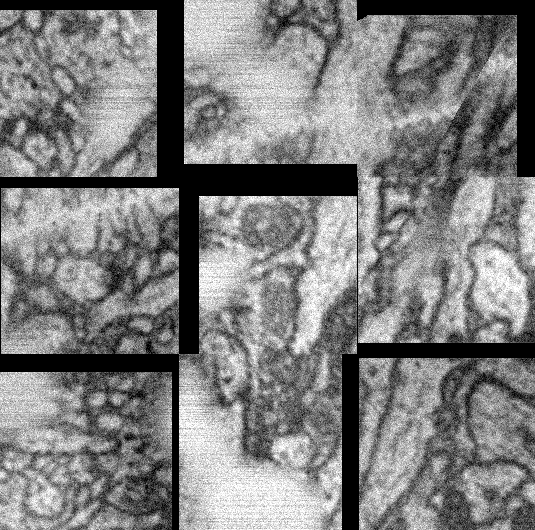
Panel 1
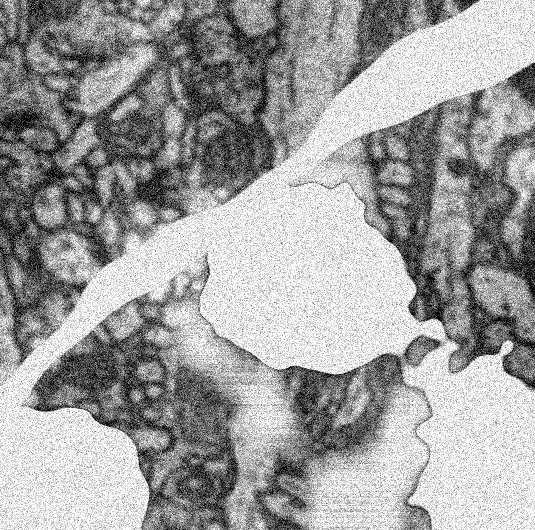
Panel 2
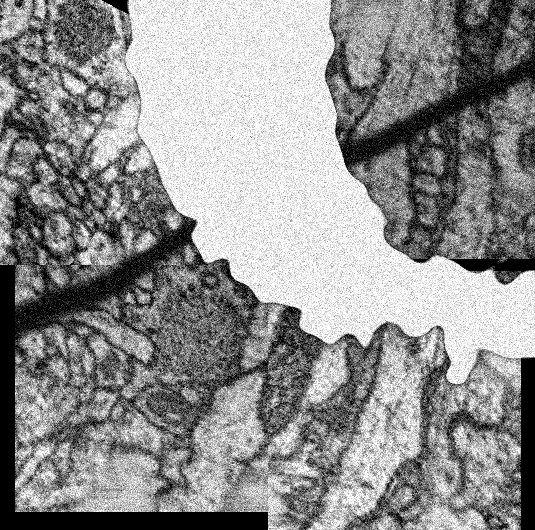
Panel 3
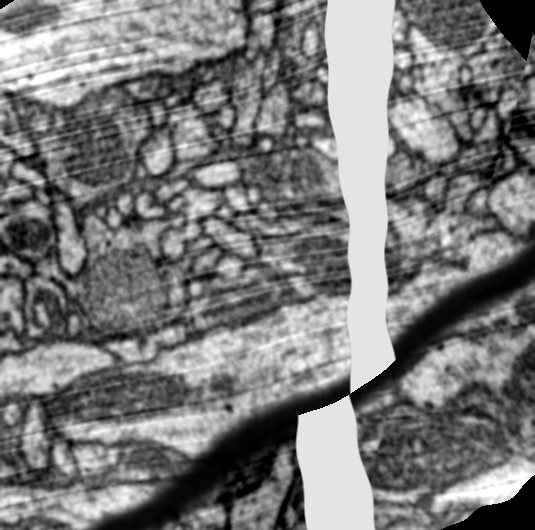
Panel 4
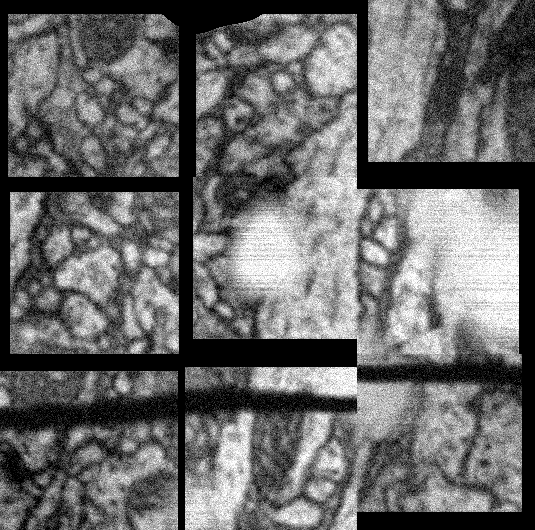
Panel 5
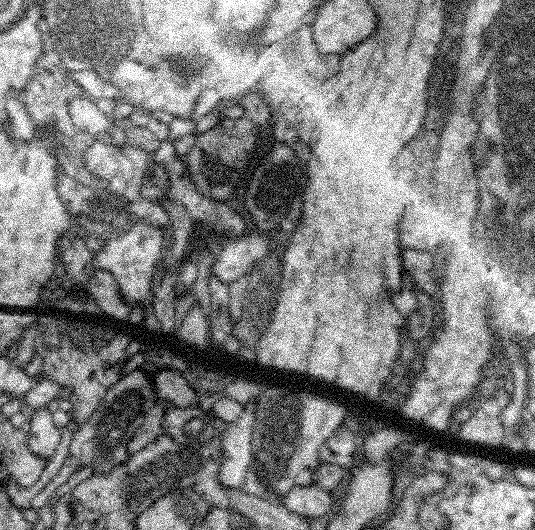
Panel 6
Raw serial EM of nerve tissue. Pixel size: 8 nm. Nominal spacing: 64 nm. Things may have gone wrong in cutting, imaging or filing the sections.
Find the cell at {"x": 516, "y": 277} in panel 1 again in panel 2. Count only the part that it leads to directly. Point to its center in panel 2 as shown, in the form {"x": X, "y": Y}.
{"x": 505, "y": 296}

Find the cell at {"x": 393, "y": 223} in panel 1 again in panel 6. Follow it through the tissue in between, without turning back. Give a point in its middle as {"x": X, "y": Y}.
{"x": 413, "y": 234}

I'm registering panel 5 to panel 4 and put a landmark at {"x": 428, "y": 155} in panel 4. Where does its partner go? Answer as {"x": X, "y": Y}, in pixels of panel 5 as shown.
{"x": 202, "y": 109}

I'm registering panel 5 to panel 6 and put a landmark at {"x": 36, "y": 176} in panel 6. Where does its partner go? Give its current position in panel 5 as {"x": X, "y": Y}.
{"x": 36, "y": 161}

